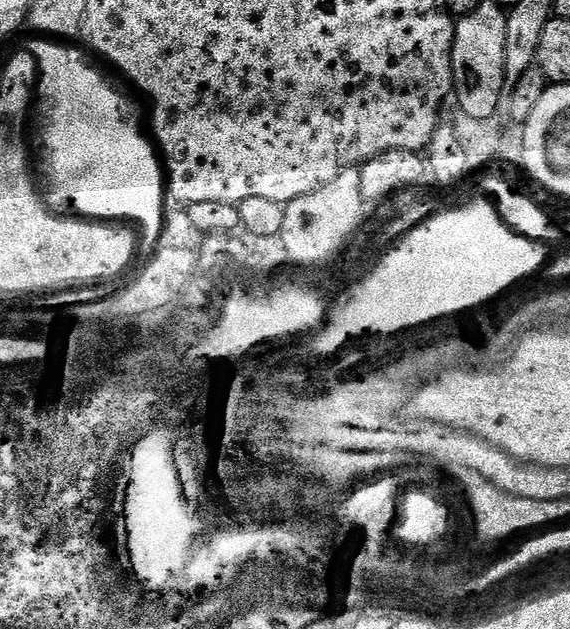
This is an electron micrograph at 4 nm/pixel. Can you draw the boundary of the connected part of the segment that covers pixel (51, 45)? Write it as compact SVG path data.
M35 39L32 45L29 45L29 52L35 57L35 62L39 64L39 79L37 82L37 113L39 109L39 145L43 148L43 165L47 168L47 177L51 180L51 185L76 209L78 216L83 219L114 219L119 223L131 223L127 221L136 221L139 224L137 228L137 237L141 242L141 249L147 252L147 255L154 254L157 246L160 244L160 237L164 231L165 204L165 173L161 168L160 158L157 156L157 149L150 140L143 138L143 133L139 130L139 121L131 114L131 109L127 106L127 101L90 65L83 61L79 53L74 53L71 49L66 49L66 44L56 43L51 39Z

